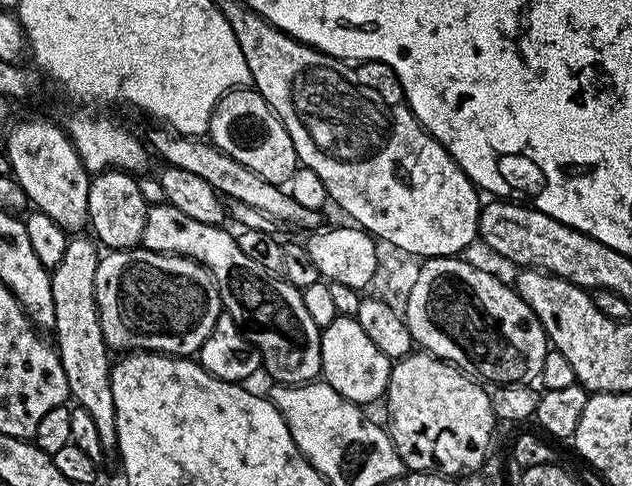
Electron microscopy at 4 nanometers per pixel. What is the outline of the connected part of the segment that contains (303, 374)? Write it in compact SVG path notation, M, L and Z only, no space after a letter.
M165 201L148 205L141 246L162 254L180 254L211 271L219 289L223 313L233 316L239 331L259 350L263 357L262 369L265 374L267 370L272 383L304 386L306 382L316 381L323 373L321 328L313 324L305 308L303 291L245 256L238 237L223 229L222 225L201 224L201 220L185 216L181 208L173 208Z

